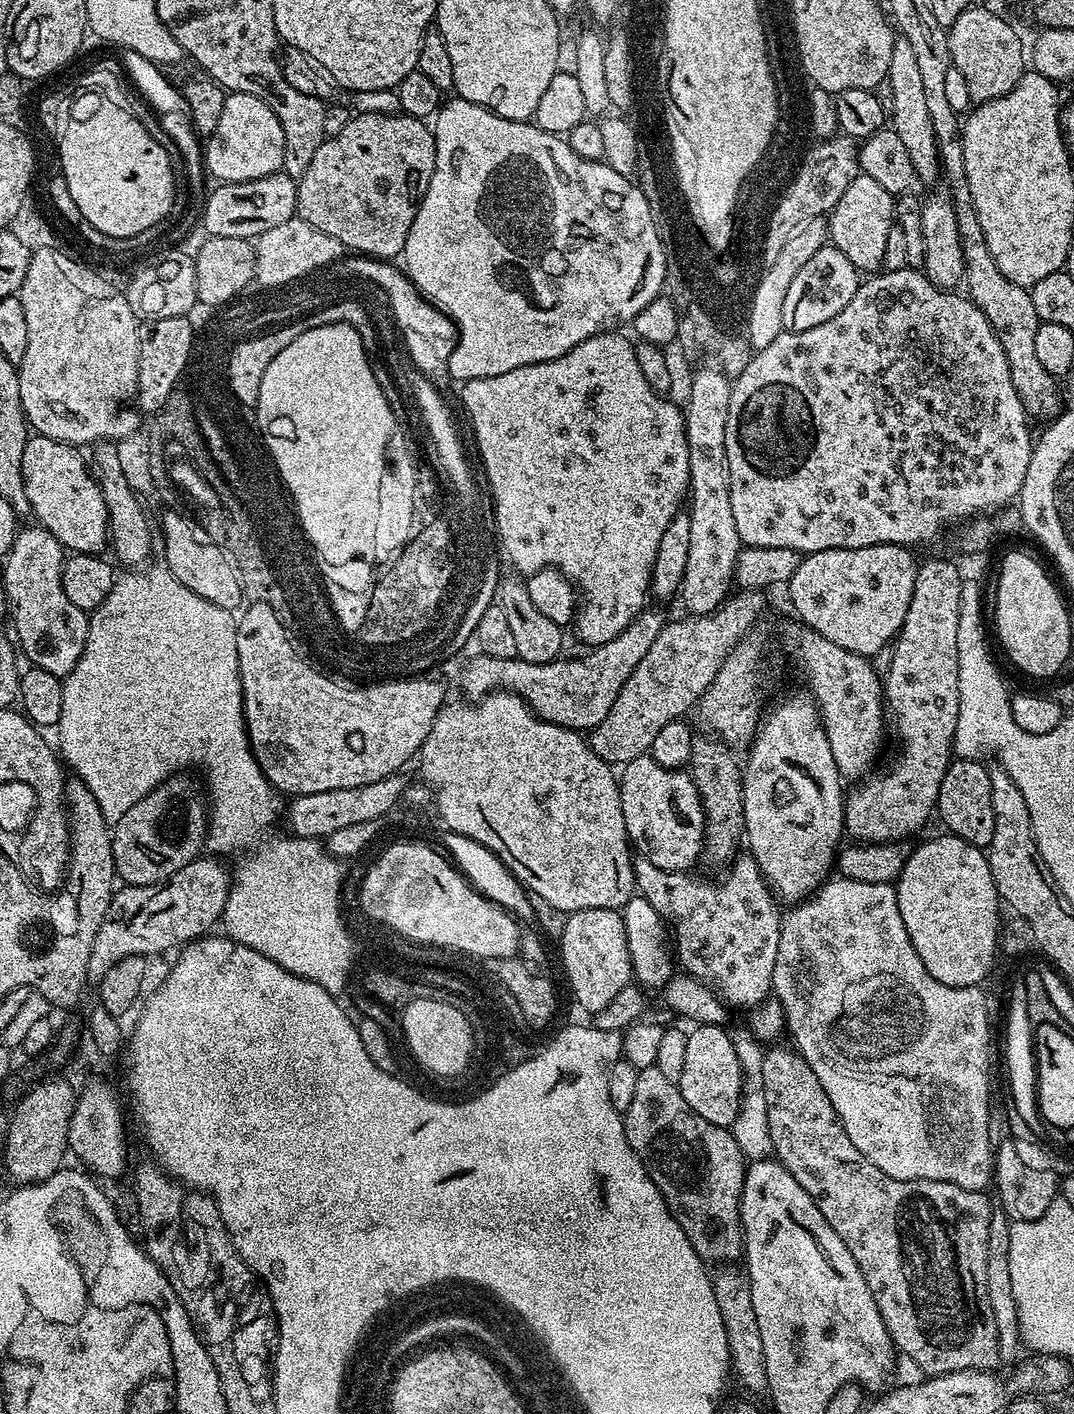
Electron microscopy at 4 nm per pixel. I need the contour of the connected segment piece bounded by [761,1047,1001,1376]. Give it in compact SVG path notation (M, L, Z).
M769 1047L764 1054L761 1076L764 1079L763 1091L766 1100L766 1116L769 1119L771 1151L775 1159L790 1174L794 1174L794 1182L802 1186L814 1198L818 1210L822 1210L822 1218L830 1222L830 1226L846 1242L854 1262L858 1262L858 1270L862 1270L862 1278L866 1278L866 1286L870 1286L870 1294L882 1314L882 1322L886 1322L886 1330L890 1334L893 1344L903 1355L909 1356L922 1368L928 1376L941 1376L958 1370L978 1370L987 1372L995 1369L1001 1363L999 1358L998 1330L995 1329L994 1315L991 1314L990 1300L987 1297L986 1282L986 1256L987 1256L987 1228L990 1226L990 1218L994 1207L993 1201L987 1200L984 1192L966 1190L957 1184L950 1182L938 1182L937 1180L899 1180L890 1178L854 1142L850 1142L850 1134L842 1126L826 1090L822 1090L822 1082L818 1082L818 1074L804 1061L799 1051L788 1048Z

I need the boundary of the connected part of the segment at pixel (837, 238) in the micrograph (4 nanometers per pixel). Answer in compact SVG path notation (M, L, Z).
M859 174L846 187L842 198L827 217L831 247L842 250L842 254L846 254L846 258L850 258L850 262L861 273L875 273L884 263L886 238L890 238L890 230L894 226L892 204L894 197L882 190L882 186L874 182L874 178Z

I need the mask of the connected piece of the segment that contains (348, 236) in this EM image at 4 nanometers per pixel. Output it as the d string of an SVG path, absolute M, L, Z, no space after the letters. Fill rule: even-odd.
M362 113L353 115L346 122L346 126L342 126L342 130L338 130L338 134L327 137L322 142L322 146L318 146L318 151L315 152L314 159L310 162L310 167L306 169L306 174L302 174L302 178L298 181L296 185L296 216L301 220L310 222L310 226L322 230L322 234L330 234L330 238L338 238L338 242L342 242L345 249L351 250L353 253L373 258L399 257L406 246L406 238L410 234L410 226L414 226L414 218L418 214L422 198L430 186L430 178L435 169L436 137L433 129L425 121L403 114Z

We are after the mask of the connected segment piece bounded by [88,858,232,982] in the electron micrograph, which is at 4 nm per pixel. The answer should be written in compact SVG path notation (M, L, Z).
M197 858L190 861L182 870L174 873L162 884L146 886L124 886L113 895L110 910L94 938L94 947L90 950L88 979L99 982L118 962L127 956L153 958L159 952L179 949L189 942L207 936L212 928L221 923L226 906L228 890L232 886L232 876L219 864L219 859Z

